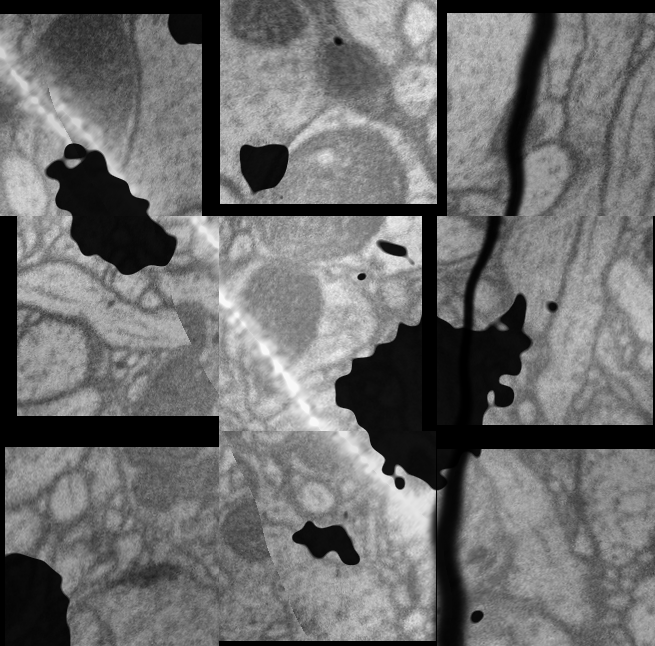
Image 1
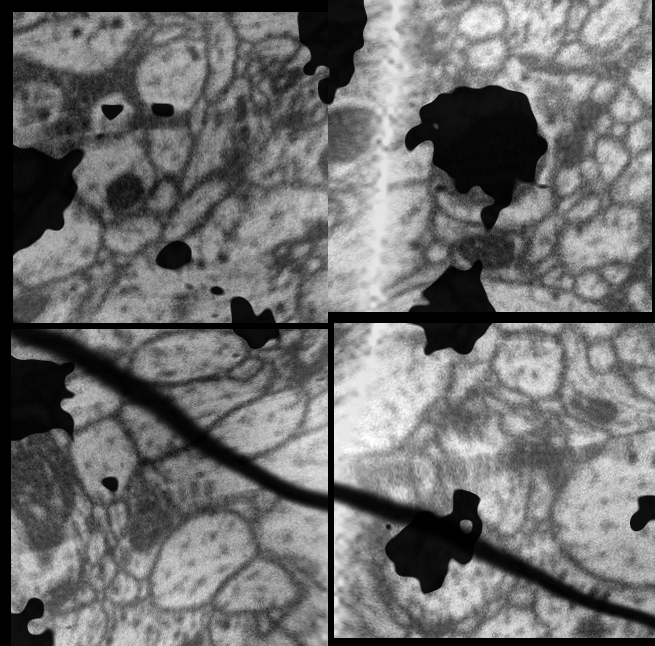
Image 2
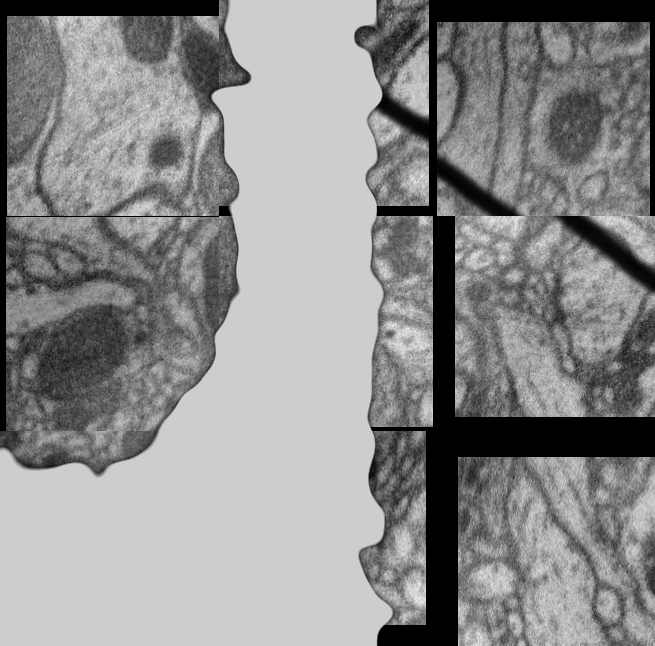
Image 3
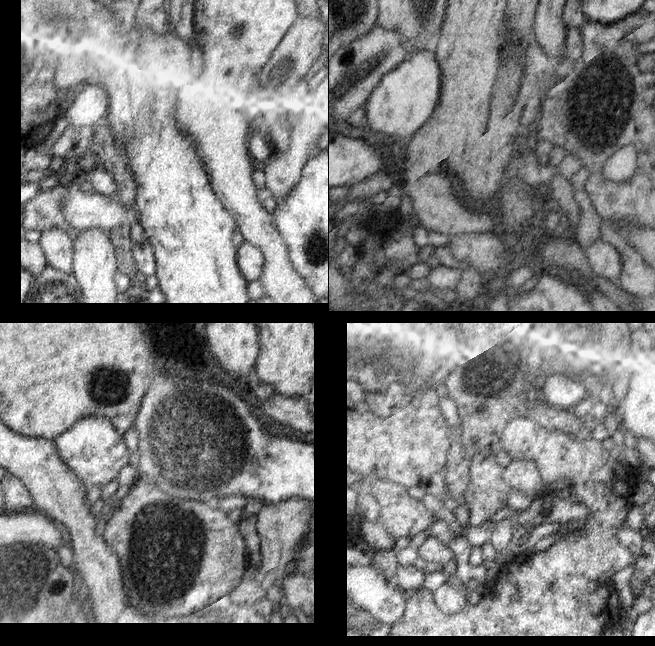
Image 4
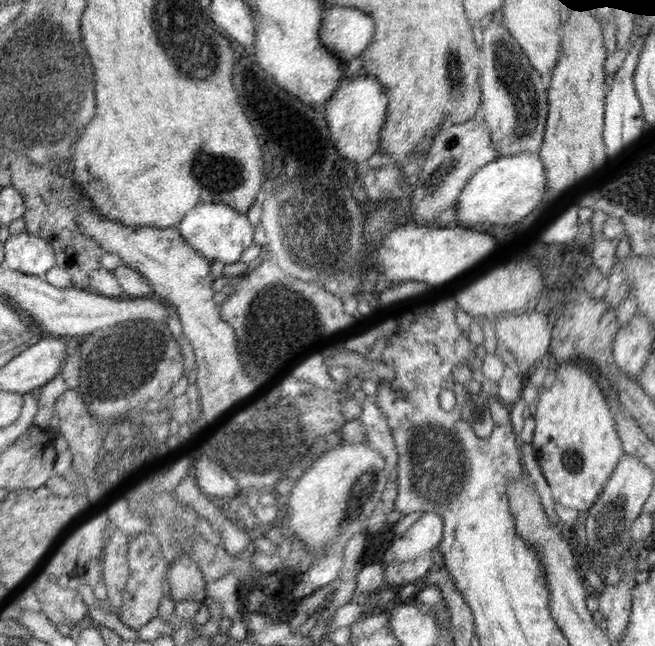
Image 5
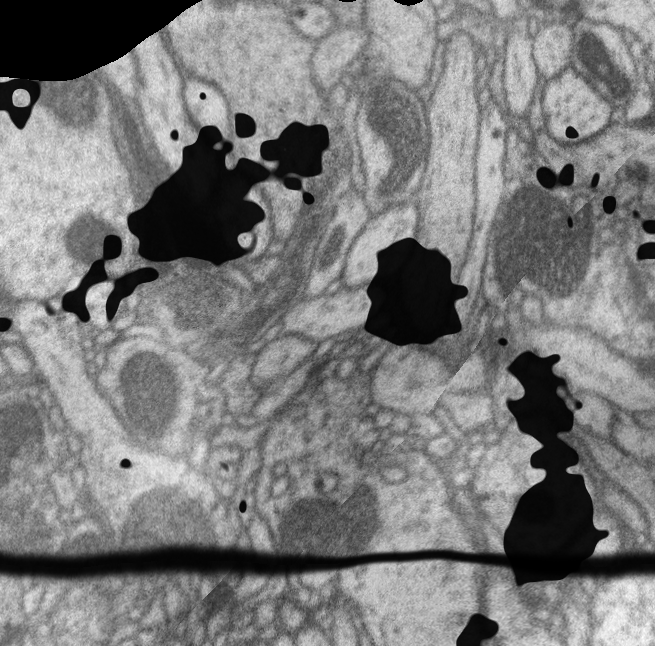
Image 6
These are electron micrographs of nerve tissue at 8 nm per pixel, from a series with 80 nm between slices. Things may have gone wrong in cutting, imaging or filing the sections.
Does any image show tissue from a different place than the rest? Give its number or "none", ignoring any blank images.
2

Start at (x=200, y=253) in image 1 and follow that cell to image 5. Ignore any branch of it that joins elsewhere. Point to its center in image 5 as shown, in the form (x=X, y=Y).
(x=217, y=229)

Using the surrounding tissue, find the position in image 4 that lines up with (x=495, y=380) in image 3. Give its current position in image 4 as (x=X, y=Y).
(x=146, y=92)

